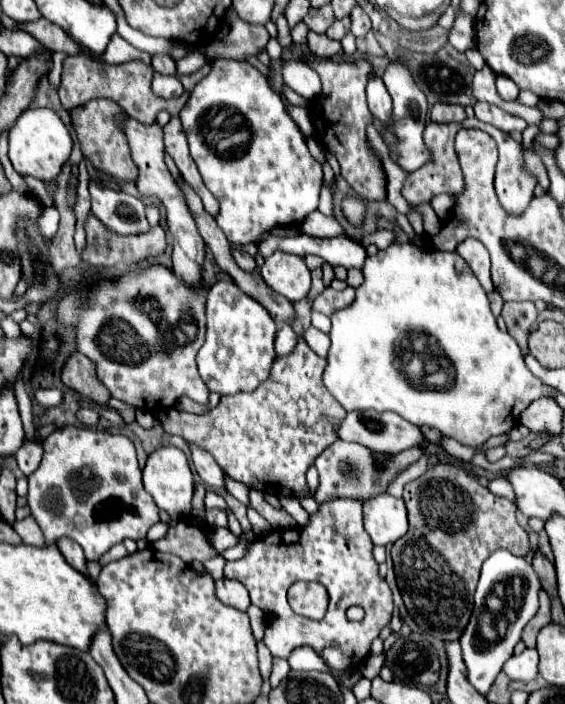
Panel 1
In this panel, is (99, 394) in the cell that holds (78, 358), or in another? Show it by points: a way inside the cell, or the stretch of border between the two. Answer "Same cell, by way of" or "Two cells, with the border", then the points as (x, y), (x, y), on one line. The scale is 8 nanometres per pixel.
Same cell, by way of (85, 375)

